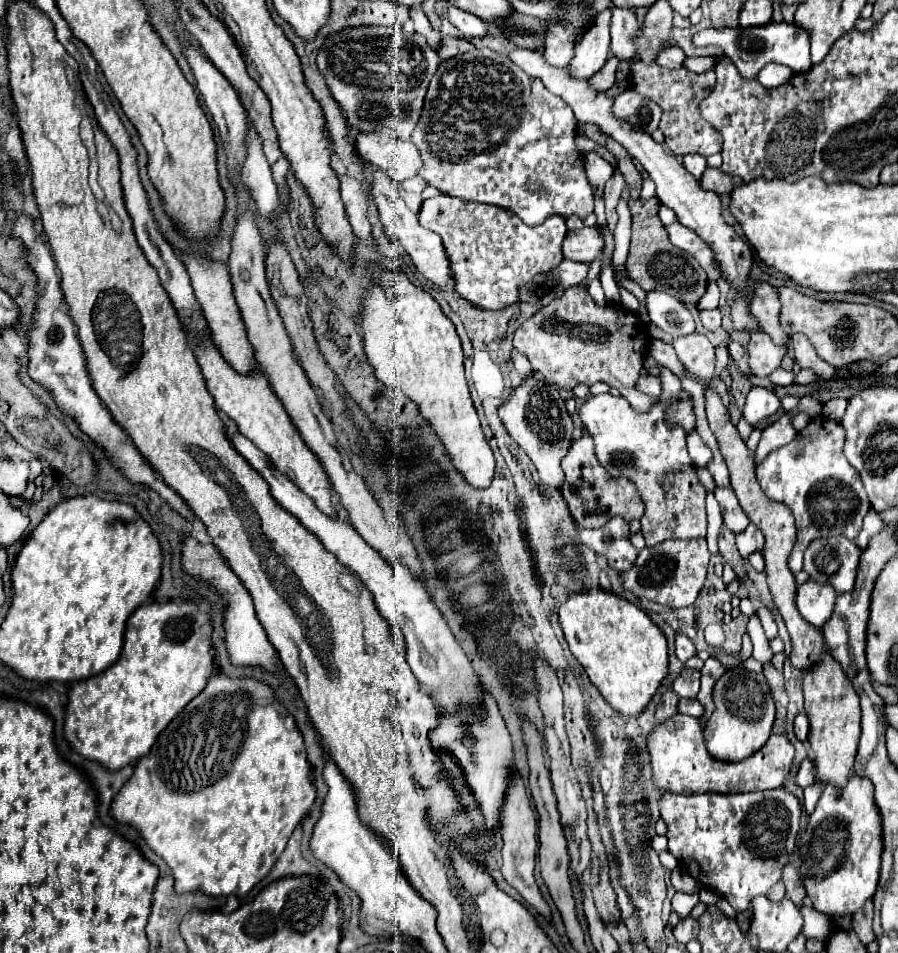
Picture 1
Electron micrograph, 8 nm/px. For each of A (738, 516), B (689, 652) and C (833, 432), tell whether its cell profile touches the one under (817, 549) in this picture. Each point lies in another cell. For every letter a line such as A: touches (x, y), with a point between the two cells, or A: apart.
A: apart
B: apart
C: touches (820, 537)

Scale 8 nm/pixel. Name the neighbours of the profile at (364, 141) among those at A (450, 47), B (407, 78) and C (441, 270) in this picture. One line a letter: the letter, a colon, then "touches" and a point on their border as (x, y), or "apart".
A: apart
B: touches (376, 132)
C: touches (381, 171)

